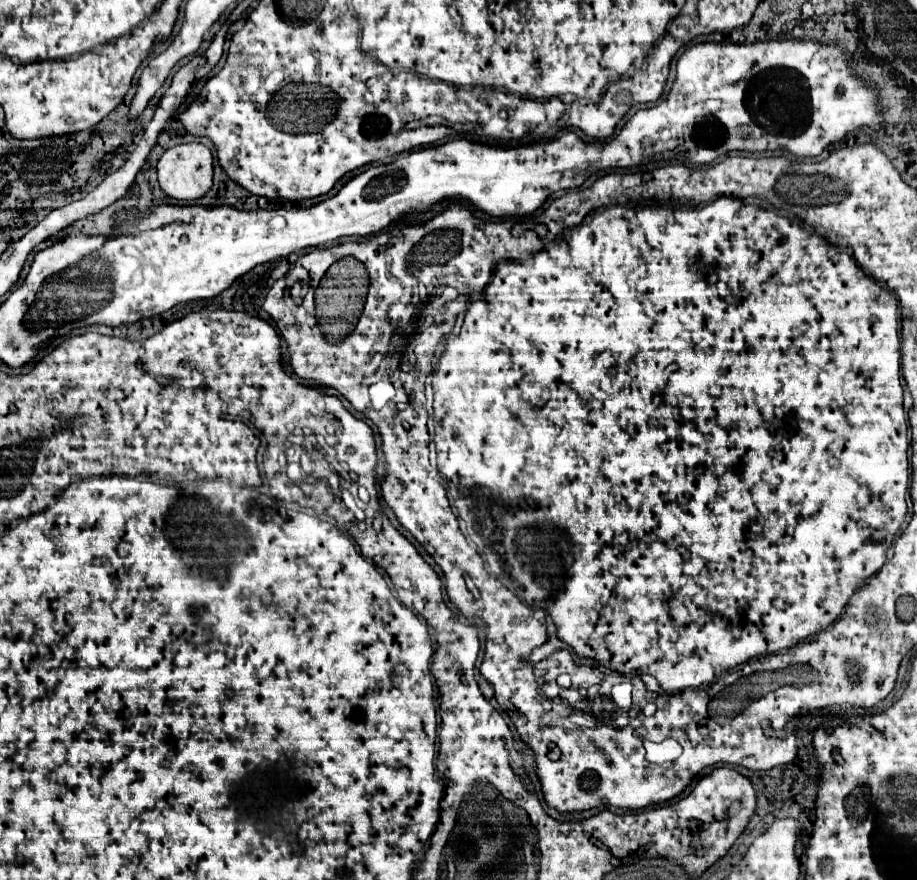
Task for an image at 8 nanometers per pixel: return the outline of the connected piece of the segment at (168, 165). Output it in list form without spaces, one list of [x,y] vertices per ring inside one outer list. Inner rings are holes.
[[[191,142],[184,145],[176,145],[172,149],[166,149],[164,155],[158,161],[158,183],[162,187],[162,191],[176,199],[176,201],[196,201],[200,197],[204,197],[210,187],[212,187],[212,151],[208,147],[204,147],[202,143]]]

